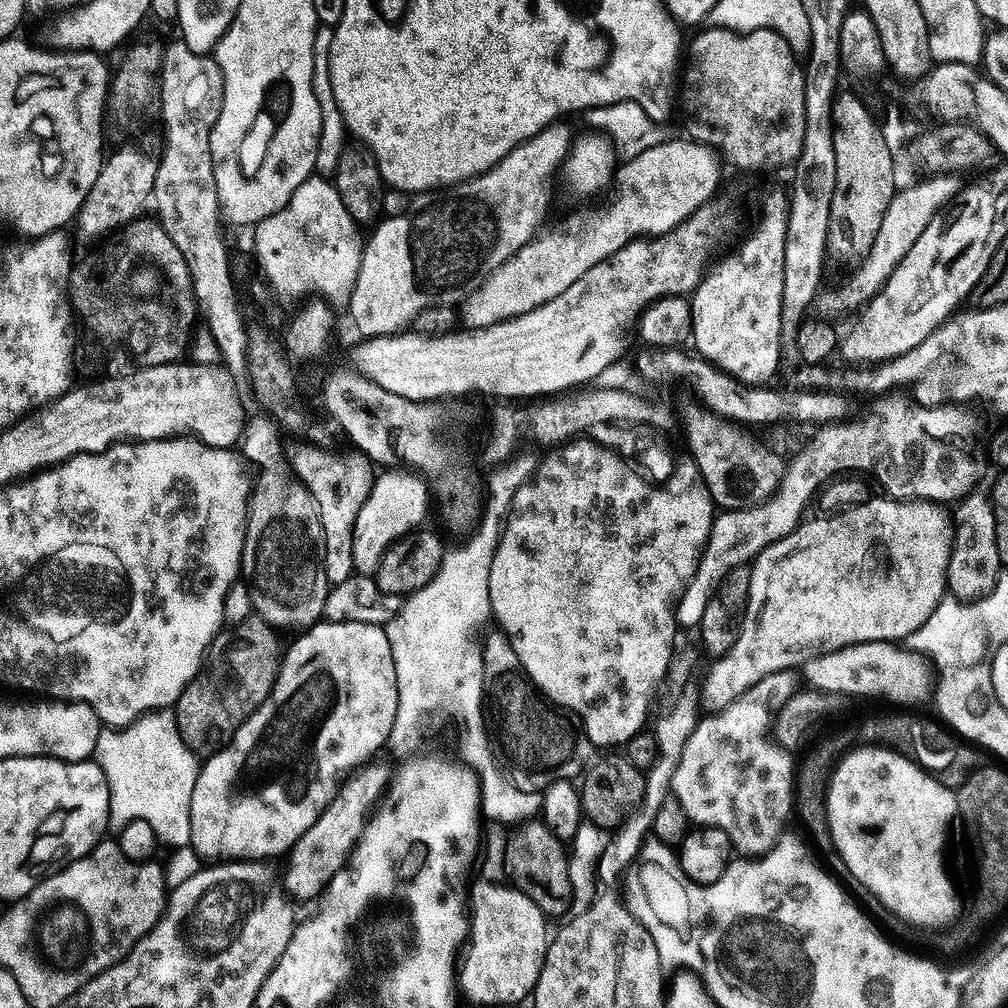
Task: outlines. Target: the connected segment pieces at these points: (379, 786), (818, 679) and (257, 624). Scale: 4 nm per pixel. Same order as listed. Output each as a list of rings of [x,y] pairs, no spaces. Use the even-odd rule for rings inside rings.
[[[380,758],[373,759],[363,768],[357,768],[344,781],[339,794],[333,798],[330,806],[326,806],[326,810],[322,810],[318,822],[314,822],[314,826],[310,826],[310,830],[306,830],[306,834],[302,834],[302,838],[298,838],[298,842],[292,847],[291,852],[287,853],[288,866],[286,870],[283,869],[282,879],[284,891],[293,901],[312,900],[316,895],[319,897],[328,887],[328,881],[334,878],[334,874],[338,874],[338,870],[344,868],[352,856],[353,850],[356,849],[356,843],[362,838],[364,827],[368,824],[372,813],[376,811],[389,783],[390,768],[387,768]]]
[[[891,640],[862,642],[818,654],[802,665],[802,680],[813,692],[840,692],[845,698],[881,696],[892,704],[904,704],[900,706],[920,704],[934,692],[934,668],[928,657]]]
[[[251,614],[240,625],[221,631],[212,641],[200,672],[174,705],[176,725],[186,746],[197,757],[207,758],[226,747],[232,736],[262,706],[280,669],[282,644],[277,631],[260,616]]]

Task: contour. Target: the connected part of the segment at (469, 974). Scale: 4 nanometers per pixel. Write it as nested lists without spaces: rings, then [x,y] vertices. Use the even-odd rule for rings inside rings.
[[[476,884],[470,888],[470,927],[468,930],[468,938],[466,941],[466,947],[462,952],[462,959],[458,964],[458,988],[464,996],[472,1004],[516,1004],[519,1000],[524,1000],[533,995],[536,990],[536,983],[540,977],[540,971],[544,965],[544,959],[546,958],[546,950],[548,949],[548,941],[550,939],[550,928],[548,932],[549,921],[546,919],[542,909],[538,907],[533,900],[526,894],[522,894],[517,888],[511,886],[505,886],[503,888],[500,884]]]

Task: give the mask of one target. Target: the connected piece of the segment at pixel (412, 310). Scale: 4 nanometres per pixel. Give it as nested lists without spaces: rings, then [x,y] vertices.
[[[557,122],[546,126],[534,138],[530,138],[526,142],[519,144],[514,150],[510,150],[510,154],[506,154],[506,158],[502,158],[502,162],[498,162],[493,168],[486,170],[482,174],[478,174],[474,178],[463,180],[457,184],[441,186],[431,192],[419,193],[419,195],[413,199],[416,201],[409,206],[408,212],[400,212],[397,216],[390,217],[389,220],[381,219],[379,223],[371,229],[371,231],[373,230],[372,237],[366,240],[366,243],[363,245],[361,265],[358,266],[357,281],[354,282],[353,294],[346,307],[346,312],[352,315],[352,320],[356,323],[357,330],[361,332],[359,334],[361,337],[394,336],[405,331],[405,329],[415,321],[417,314],[424,312],[427,308],[459,305],[461,301],[471,295],[492,272],[496,272],[517,250],[537,235],[538,230],[536,230],[536,227],[543,222],[544,215],[548,212],[548,203],[552,200],[552,179],[554,179],[555,176],[557,179],[564,160],[568,157],[568,152],[572,148],[574,132],[571,132],[564,124],[567,123]]]

